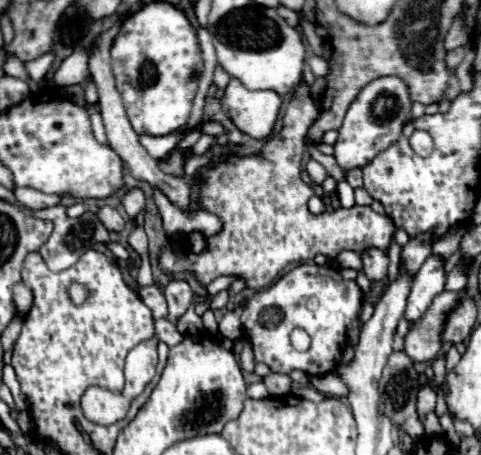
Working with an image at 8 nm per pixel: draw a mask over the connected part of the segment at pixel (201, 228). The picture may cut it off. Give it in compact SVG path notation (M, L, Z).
M154 188L152 192L154 202L160 210L162 222L164 222L164 232L168 236L180 232L180 234L190 234L190 232L202 232L204 236L212 236L220 230L220 220L214 214L208 214L204 210L190 210L184 212L182 208L176 208L166 196L164 192L160 192L158 188Z

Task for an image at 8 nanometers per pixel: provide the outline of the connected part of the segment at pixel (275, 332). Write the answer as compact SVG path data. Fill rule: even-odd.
M300 264L282 276L274 286L256 292L242 310L242 326L254 348L256 362L264 362L272 372L288 374L302 370L308 376L324 376L334 372L346 348L346 326L358 318L364 294L356 280L344 280L332 266ZM302 328L312 338L306 352L298 352L290 344L290 332Z

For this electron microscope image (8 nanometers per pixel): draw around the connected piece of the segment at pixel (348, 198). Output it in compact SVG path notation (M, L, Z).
M338 180L336 192L338 192L340 204L342 204L344 208L350 208L350 206L354 206L354 188L352 188L352 186L350 186L346 180Z

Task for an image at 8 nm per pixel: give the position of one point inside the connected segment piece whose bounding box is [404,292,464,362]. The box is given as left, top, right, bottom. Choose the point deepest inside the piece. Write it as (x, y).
(423, 342)

